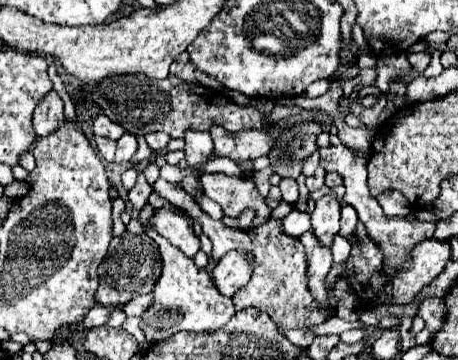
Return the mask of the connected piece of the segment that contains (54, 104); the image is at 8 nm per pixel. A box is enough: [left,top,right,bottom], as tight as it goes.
[33,92,65,136]

